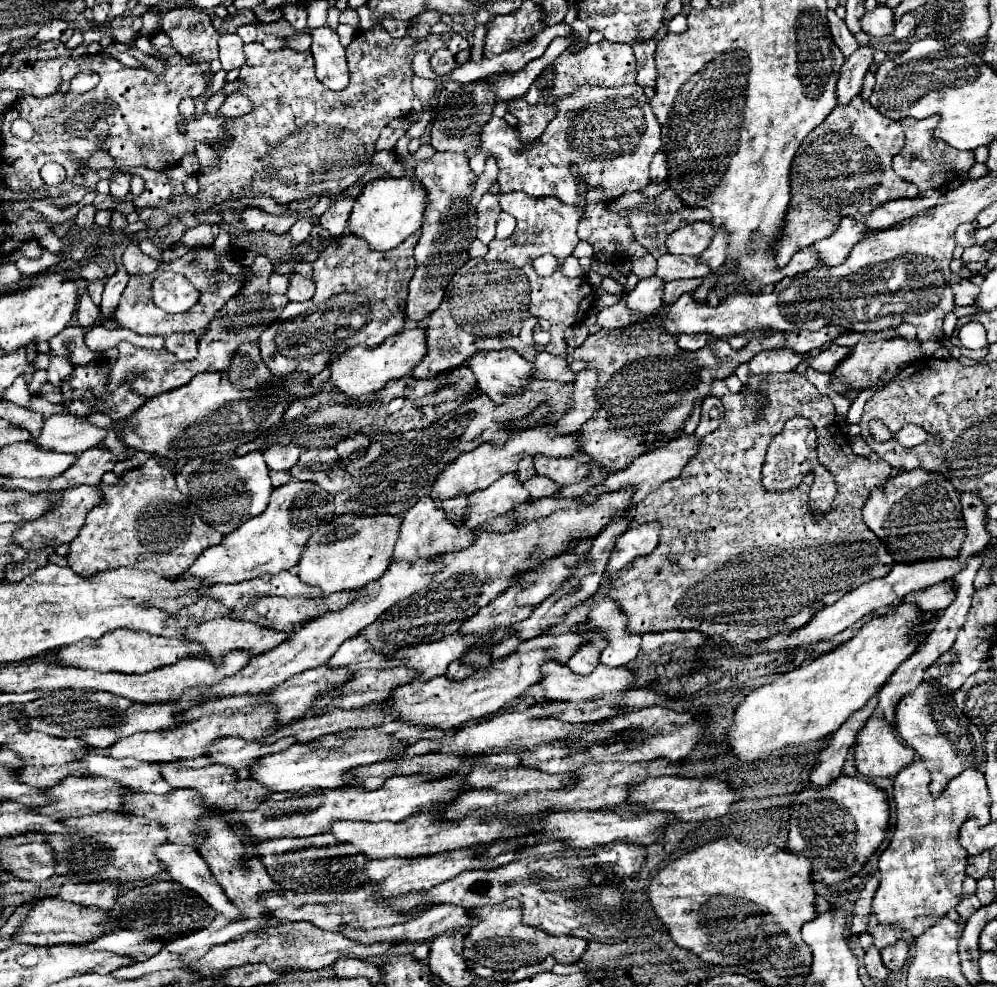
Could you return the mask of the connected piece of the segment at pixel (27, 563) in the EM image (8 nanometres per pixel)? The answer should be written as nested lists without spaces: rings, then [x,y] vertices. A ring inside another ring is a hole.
[[[78,485],[72,489],[62,489],[58,491],[60,501],[48,509],[42,517],[34,519],[34,521],[26,521],[18,527],[18,531],[14,533],[14,543],[24,547],[28,557],[22,561],[22,569],[18,569],[18,565],[8,567],[8,571],[4,573],[6,581],[20,581],[24,575],[34,573],[36,569],[40,569],[40,565],[48,563],[48,557],[54,553],[56,545],[62,543],[70,543],[72,537],[76,537],[76,531],[80,531],[80,527],[84,525],[86,513],[92,509],[92,505],[100,503],[100,491],[96,487],[88,487],[88,485]]]

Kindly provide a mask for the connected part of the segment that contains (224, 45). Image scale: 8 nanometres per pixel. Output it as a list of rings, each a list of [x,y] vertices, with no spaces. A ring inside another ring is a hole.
[[[222,35],[218,39],[218,45],[220,45],[220,61],[222,61],[222,69],[224,71],[230,71],[230,69],[236,69],[240,65],[244,65],[244,43],[238,35]]]

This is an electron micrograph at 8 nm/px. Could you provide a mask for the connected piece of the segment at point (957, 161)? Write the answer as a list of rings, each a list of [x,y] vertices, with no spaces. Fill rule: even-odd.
[[[906,117],[900,123],[904,129],[906,141],[902,151],[894,157],[892,165],[898,177],[912,181],[920,191],[938,189],[946,181],[954,179],[960,171],[968,171],[974,165],[972,151],[958,151],[958,149],[952,149],[950,145],[944,145],[944,141],[932,141],[932,129],[936,129],[936,117],[922,119],[922,121]]]

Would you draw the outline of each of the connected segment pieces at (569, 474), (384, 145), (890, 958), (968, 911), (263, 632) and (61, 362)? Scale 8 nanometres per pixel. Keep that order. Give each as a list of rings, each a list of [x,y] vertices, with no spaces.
[[[536,455],[534,467],[536,467],[538,475],[544,475],[558,485],[580,483],[588,475],[588,465],[582,463],[582,459],[578,459],[578,457]]]
[[[386,127],[386,129],[380,133],[380,137],[378,137],[376,149],[378,149],[378,151],[380,151],[380,149],[392,151],[394,145],[396,145],[396,141],[398,141],[402,135],[404,135],[404,129],[390,129],[390,127]]]
[[[898,939],[896,945],[890,945],[890,947],[882,949],[882,961],[890,971],[902,969],[906,959],[908,959],[908,943],[904,939]]]
[[[964,895],[964,897],[962,897],[962,901],[958,903],[956,911],[960,913],[960,917],[968,919],[968,917],[978,909],[978,907],[980,907],[980,901],[978,901],[974,895]]]
[[[218,617],[218,619],[210,619],[210,621],[202,621],[202,623],[190,623],[182,635],[188,641],[198,641],[206,653],[206,657],[212,657],[212,661],[218,661],[224,653],[234,651],[234,649],[242,649],[254,655],[260,655],[268,649],[278,647],[282,641],[288,639],[286,633],[276,633],[274,629],[266,629],[254,623],[246,623],[246,621],[234,621],[228,617]]]
[[[50,352],[51,362],[47,369],[48,383],[54,387],[60,387],[66,376],[72,372],[72,364],[63,357],[58,357]]]

